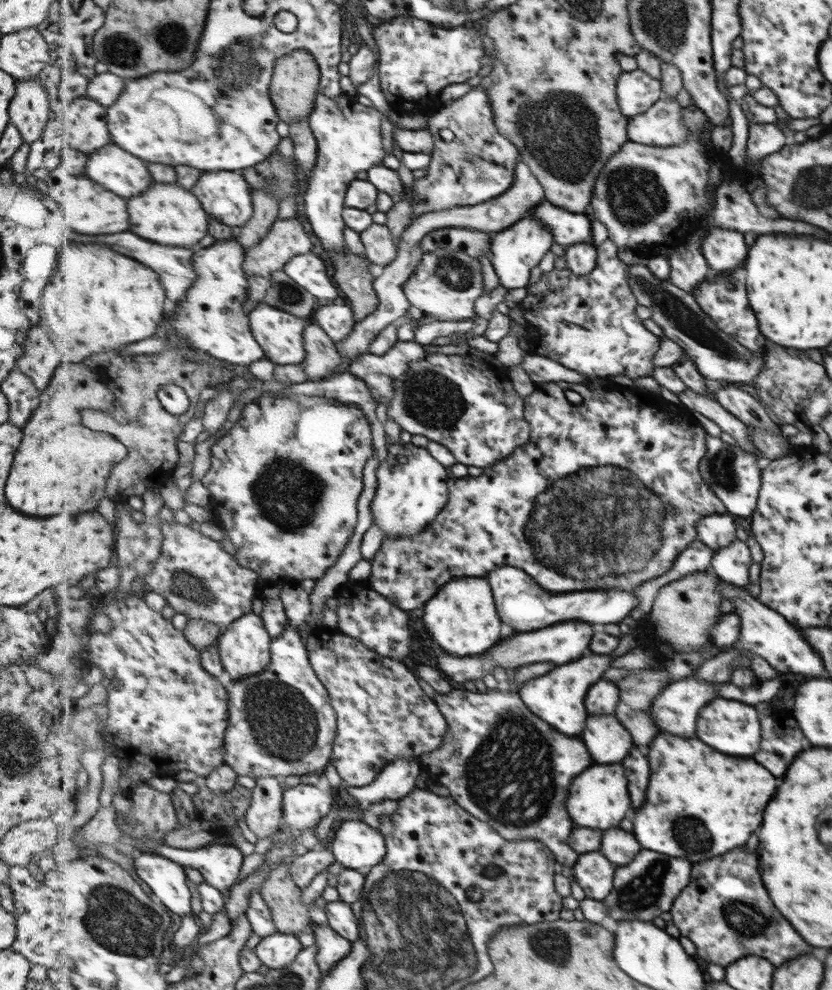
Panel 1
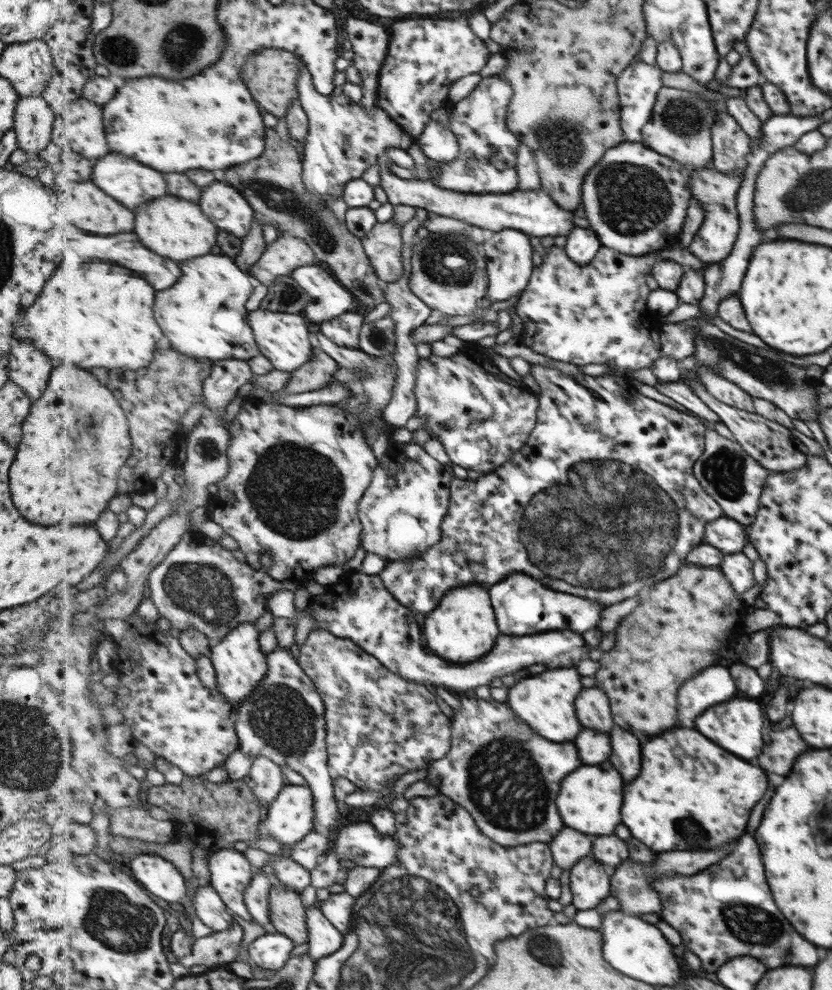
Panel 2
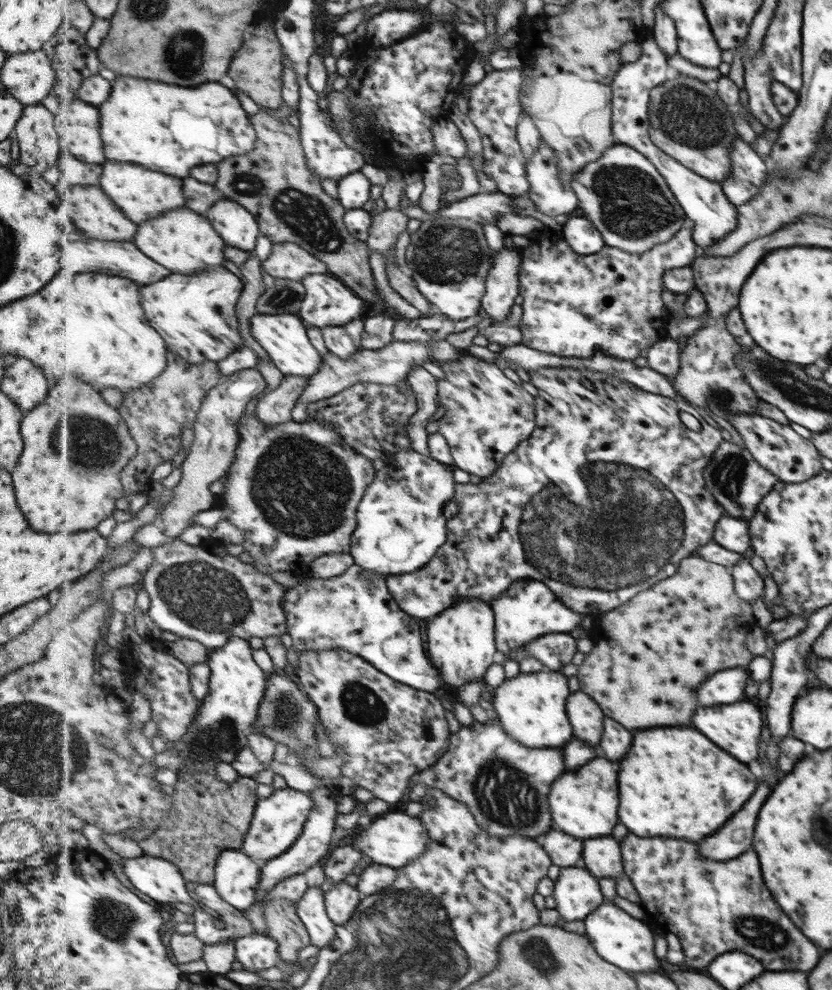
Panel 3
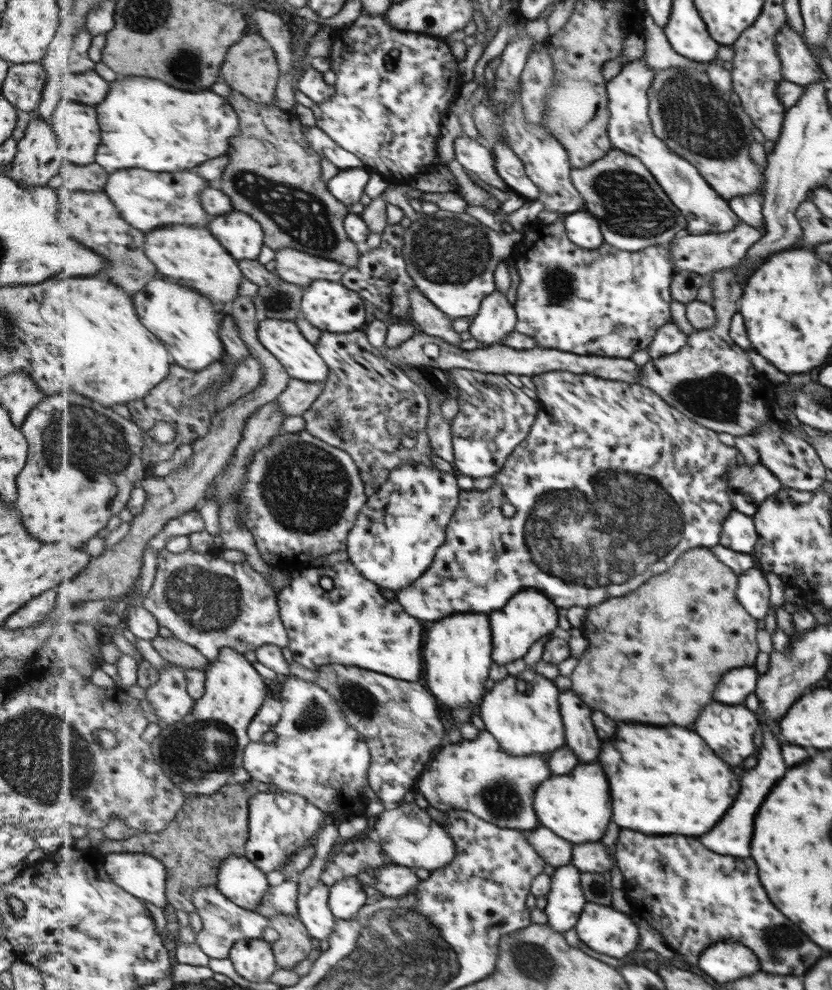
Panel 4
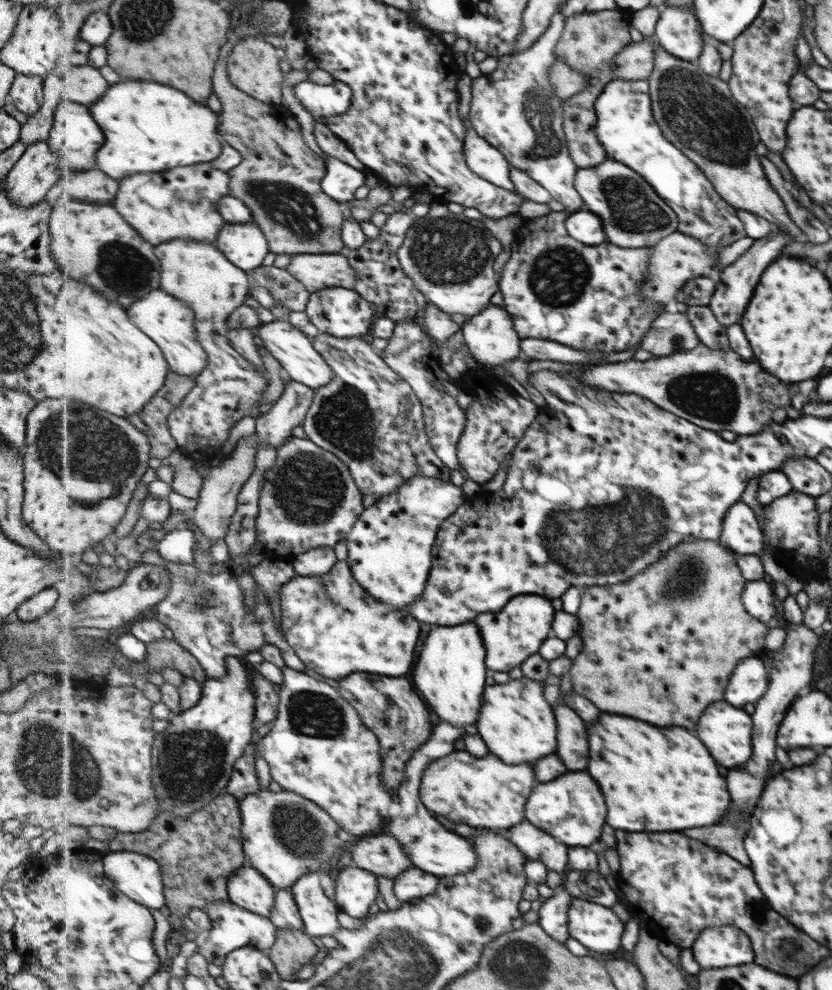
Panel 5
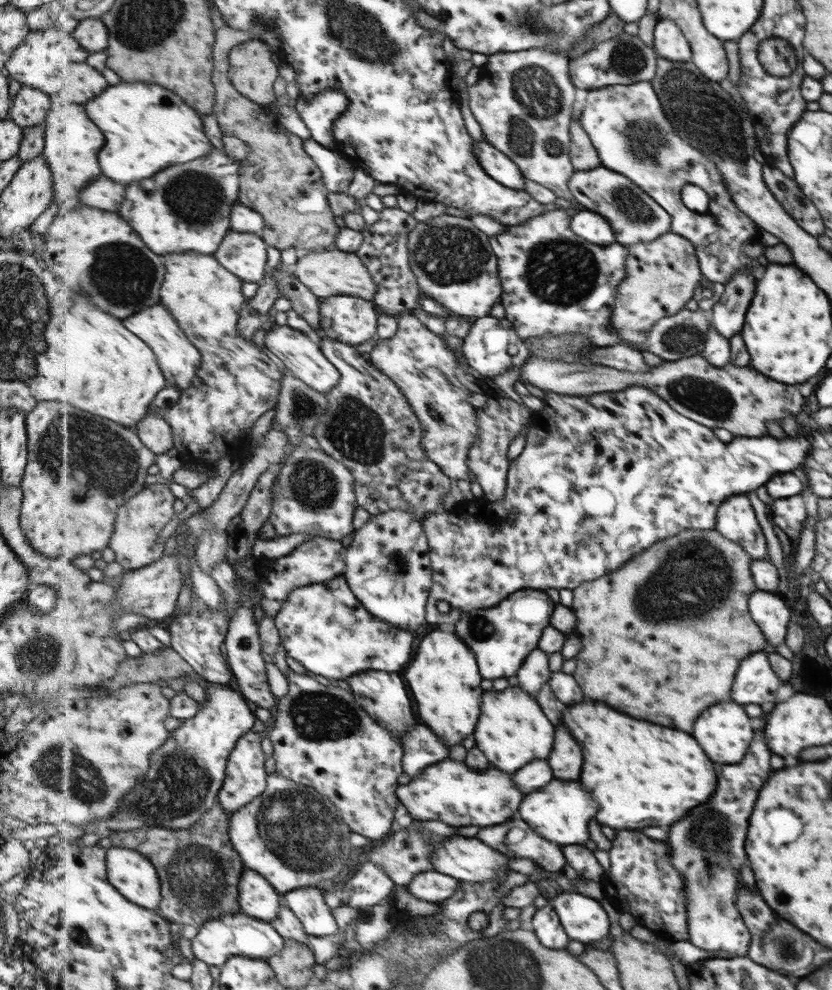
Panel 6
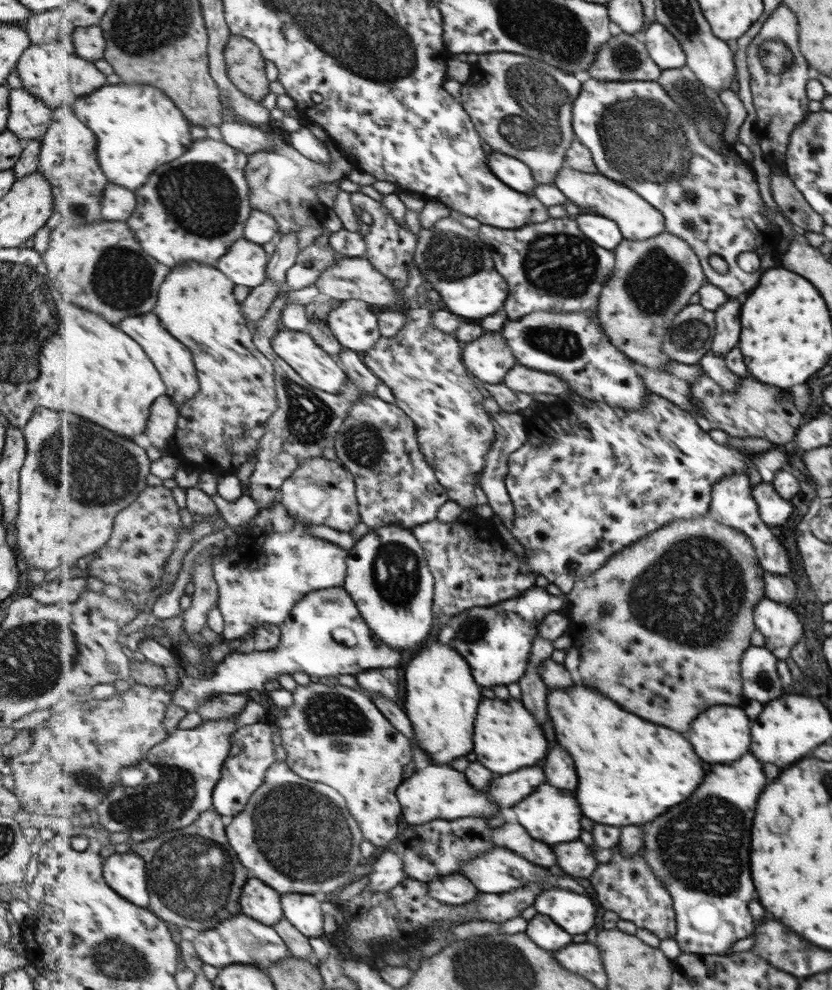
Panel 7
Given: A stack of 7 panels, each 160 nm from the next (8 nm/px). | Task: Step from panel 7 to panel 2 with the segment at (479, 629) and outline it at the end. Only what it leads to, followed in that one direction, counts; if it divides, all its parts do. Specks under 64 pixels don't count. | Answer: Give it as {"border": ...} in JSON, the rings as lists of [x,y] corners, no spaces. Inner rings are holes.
{"border":[[[513,573],[500,583],[491,585],[489,589],[503,635],[525,636],[537,632],[545,633],[547,630],[575,630],[583,635],[583,632],[596,629],[600,625],[605,609],[605,606],[591,599],[549,590],[545,584],[525,573]]]}

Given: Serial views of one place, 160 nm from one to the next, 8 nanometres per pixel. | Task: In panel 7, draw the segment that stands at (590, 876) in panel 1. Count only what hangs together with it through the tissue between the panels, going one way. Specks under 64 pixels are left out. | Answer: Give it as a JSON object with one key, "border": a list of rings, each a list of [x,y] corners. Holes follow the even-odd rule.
{"border":[[[539,912],[529,920],[526,933],[533,939],[533,942],[545,950],[559,950],[573,943],[573,934],[565,932],[549,916],[539,914]]]}

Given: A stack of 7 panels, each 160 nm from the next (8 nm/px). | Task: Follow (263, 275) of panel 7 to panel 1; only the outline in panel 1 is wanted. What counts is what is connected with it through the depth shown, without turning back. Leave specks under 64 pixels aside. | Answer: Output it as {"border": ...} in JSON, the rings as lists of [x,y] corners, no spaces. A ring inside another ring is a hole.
{"border":[[[203,172],[193,188],[205,210],[229,226],[242,227],[251,220],[255,203],[252,187],[239,172]]]}

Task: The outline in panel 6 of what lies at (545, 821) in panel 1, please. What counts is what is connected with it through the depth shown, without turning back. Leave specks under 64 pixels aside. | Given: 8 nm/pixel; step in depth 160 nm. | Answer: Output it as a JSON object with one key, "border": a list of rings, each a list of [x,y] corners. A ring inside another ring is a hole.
{"border":[[[444,760],[439,764],[428,766],[419,776],[411,779],[407,785],[400,786],[397,794],[399,800],[414,820],[439,820],[455,827],[495,826],[511,821],[511,816],[519,810],[519,806],[523,802],[523,792],[517,788],[513,776],[515,774],[503,774],[495,766],[491,766],[487,770],[471,770],[465,762]]]}

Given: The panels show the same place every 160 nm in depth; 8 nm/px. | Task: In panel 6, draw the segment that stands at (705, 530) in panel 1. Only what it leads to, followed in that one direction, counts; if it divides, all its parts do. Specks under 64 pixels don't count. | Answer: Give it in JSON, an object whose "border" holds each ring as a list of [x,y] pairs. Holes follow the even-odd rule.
{"border":[[[745,493],[725,498],[718,508],[716,529],[725,538],[739,543],[753,561],[768,560],[766,538]]]}

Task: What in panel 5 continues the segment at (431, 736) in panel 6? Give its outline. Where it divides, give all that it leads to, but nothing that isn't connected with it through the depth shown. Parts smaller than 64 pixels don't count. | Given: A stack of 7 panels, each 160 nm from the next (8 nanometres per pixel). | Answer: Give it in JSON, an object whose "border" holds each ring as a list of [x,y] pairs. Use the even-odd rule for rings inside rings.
{"border":[[[439,722],[432,733],[432,738],[425,745],[422,745],[413,759],[409,761],[406,769],[406,779],[401,783],[398,797],[400,798],[400,814],[397,818],[390,819],[389,832],[395,834],[404,851],[409,854],[413,865],[420,870],[438,877],[453,876],[461,873],[468,873],[476,868],[479,861],[477,850],[468,838],[456,834],[455,831],[447,830],[440,824],[433,812],[431,812],[420,798],[420,787],[425,770],[429,764],[453,754],[455,740],[459,736],[465,736],[465,728],[455,728],[449,722]]]}

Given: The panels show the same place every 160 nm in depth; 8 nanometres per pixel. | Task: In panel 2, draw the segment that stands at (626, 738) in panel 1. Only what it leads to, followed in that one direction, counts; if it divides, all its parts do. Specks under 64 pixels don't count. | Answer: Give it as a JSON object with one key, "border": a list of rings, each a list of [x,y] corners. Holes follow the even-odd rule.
{"border":[[[583,728],[583,732],[575,740],[577,748],[581,750],[583,764],[599,764],[599,762],[609,760],[611,752],[613,752],[611,738],[612,736],[608,732]]]}

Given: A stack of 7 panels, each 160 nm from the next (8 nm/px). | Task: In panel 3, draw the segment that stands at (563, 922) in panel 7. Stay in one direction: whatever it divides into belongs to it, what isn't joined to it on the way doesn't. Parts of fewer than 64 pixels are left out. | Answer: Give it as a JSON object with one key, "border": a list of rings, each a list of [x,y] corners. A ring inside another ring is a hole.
{"border":[[[603,903],[595,912],[589,914],[584,920],[585,934],[590,938],[597,952],[615,966],[627,972],[657,972],[661,962],[655,954],[655,934],[652,932],[651,923],[646,920],[637,920],[624,908],[611,903]]]}

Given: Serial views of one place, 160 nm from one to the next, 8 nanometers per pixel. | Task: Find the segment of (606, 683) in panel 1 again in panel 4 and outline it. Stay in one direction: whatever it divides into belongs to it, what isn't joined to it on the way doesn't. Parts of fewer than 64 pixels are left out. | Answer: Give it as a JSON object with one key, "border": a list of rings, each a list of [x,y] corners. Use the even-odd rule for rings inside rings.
{"border":[[[571,688],[560,696],[561,714],[564,715],[567,744],[577,752],[581,762],[593,762],[601,754],[601,738],[597,736],[591,718],[594,709]]]}

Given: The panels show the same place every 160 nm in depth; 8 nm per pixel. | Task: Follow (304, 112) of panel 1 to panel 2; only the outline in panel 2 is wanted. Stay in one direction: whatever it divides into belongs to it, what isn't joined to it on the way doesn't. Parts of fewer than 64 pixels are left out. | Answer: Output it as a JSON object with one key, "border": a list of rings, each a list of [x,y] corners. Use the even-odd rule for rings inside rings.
{"border":[[[264,49],[261,53],[250,58],[244,65],[242,77],[249,85],[255,100],[264,110],[277,118],[288,113],[289,107],[296,98],[300,100],[298,78],[300,77],[300,56],[282,49]]]}

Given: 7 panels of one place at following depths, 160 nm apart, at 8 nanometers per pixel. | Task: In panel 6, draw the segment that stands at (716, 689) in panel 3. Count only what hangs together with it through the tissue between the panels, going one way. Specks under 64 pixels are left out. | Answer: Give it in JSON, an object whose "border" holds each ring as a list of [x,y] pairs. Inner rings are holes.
{"border":[[[762,651],[750,654],[745,657],[745,662],[740,662],[739,669],[735,674],[735,681],[731,688],[731,701],[738,705],[745,704],[765,704],[765,702],[773,702],[775,700],[775,690],[783,681],[779,679],[773,670],[769,667],[767,657]]]}

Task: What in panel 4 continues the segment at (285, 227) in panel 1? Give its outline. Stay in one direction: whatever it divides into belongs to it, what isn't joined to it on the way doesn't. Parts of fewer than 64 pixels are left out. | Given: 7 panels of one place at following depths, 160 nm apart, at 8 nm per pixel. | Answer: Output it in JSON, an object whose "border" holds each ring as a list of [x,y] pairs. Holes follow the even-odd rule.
{"border":[[[293,248],[276,252],[276,272],[283,281],[307,288],[316,280],[342,282],[348,268],[341,262],[315,257]]]}

